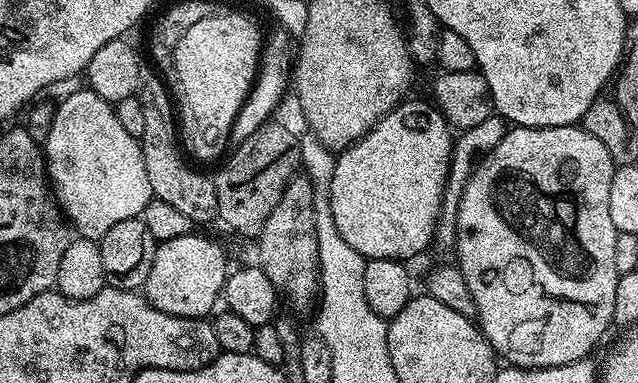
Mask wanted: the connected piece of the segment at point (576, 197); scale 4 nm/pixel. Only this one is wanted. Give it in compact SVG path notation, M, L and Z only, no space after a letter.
M516 125L510 126L505 132L503 141L499 141L499 145L495 145L495 149L490 151L488 155L484 156L478 162L474 172L470 175L467 182L465 182L464 189L459 193L461 205L457 209L457 251L461 254L459 266L461 272L465 275L465 280L469 286L469 292L473 295L473 300L477 306L477 313L479 316L479 326L485 332L485 338L488 339L490 345L493 346L494 352L506 364L514 367L558 367L559 365L567 365L571 361L579 361L580 359L590 358L594 353L593 346L600 341L605 335L605 330L611 327L613 323L613 310L615 309L615 285L617 284L617 270L615 269L615 241L617 240L619 232L615 229L615 225L611 225L611 205L609 198L611 197L611 181L613 180L613 173L615 164L611 157L611 153L603 145L603 141L599 141L599 137L595 137L581 125L574 125L571 127L519 127Z

